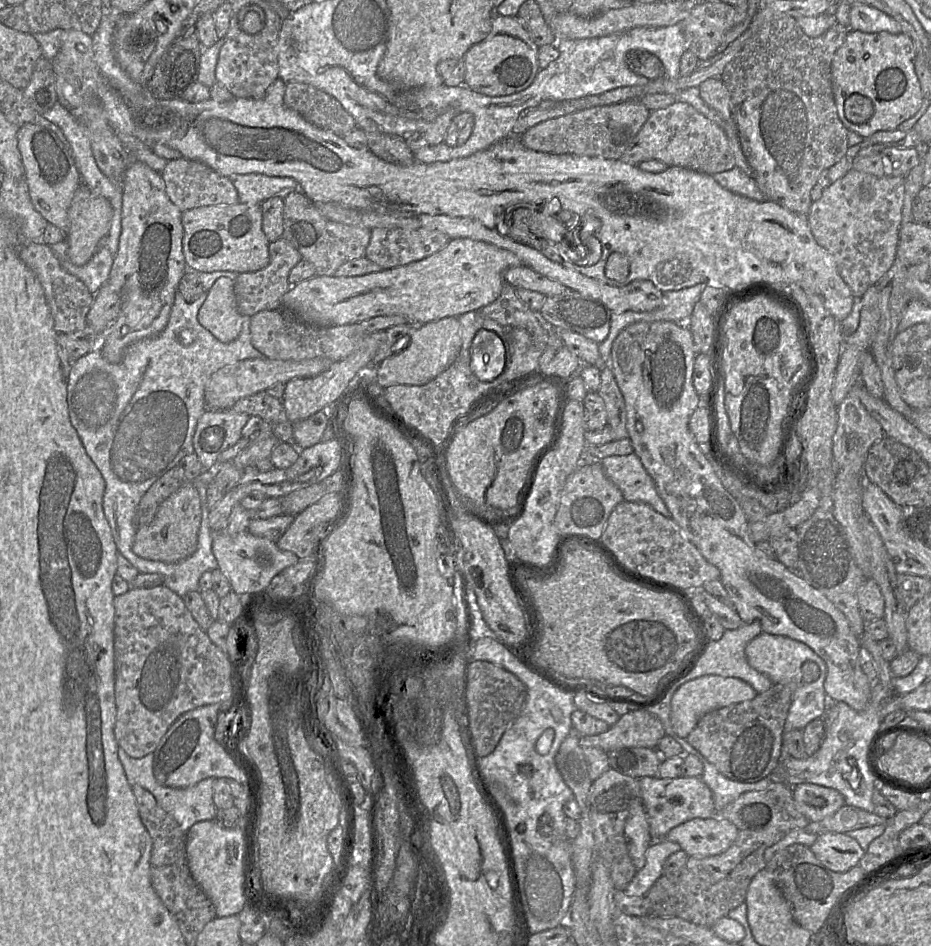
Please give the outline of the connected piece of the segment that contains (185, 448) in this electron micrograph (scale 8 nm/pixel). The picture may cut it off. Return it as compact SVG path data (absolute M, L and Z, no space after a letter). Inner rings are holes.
M233 271L195 272L204 291L191 303L186 302L177 291L168 323L161 333L130 345L125 350L122 360L115 364L108 362L102 356L100 349L94 347L86 355L72 362L67 386L67 403L71 424L77 431L87 455L96 465L105 481L103 510L118 551L140 573L161 574L163 585L180 597L190 591L197 591L201 575L206 571L212 572L218 568L218 563L212 552L214 533L209 527L208 515L210 509L206 503L207 485L214 481L214 472L203 470L191 482L197 489L200 498L201 523L198 532L197 549L184 560L175 563L165 563L143 559L132 551L133 541L138 530L135 524L137 506L154 482L177 466L183 457L194 453L193 435L199 418L207 410L204 400L204 389L210 376L226 365L246 359L266 358L251 343L250 316L242 315L240 334L230 343L220 342L198 322L199 309L215 281L218 278L226 277L234 282L238 273Z

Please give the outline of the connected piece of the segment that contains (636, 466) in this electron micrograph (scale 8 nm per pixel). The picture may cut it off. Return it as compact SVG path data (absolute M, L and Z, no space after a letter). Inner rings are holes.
M634 452L606 457L601 460L601 465L606 476L621 490L623 500L646 503L663 516L670 517L654 480Z

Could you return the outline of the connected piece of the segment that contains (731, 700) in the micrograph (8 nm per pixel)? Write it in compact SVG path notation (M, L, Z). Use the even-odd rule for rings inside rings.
M704 675L681 685L671 699L670 721L674 732L686 739L706 713L729 705L752 700L758 693L747 682L735 677Z

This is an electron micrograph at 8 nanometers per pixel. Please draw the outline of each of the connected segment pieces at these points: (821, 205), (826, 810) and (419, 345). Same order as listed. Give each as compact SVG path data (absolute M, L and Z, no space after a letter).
M850 170L844 177L823 189L821 197L811 203L807 219L819 246L834 258L837 271L855 299L872 285L877 285L896 259L899 229L903 219L905 177L876 177Z
M816 784L794 786L793 796L798 811L809 822L821 821L845 805L845 799L839 791Z
M445 317L425 324L412 324L415 331L407 346L385 358L378 367L377 382L385 388L391 385L421 386L447 370L461 350L461 326L458 317Z

